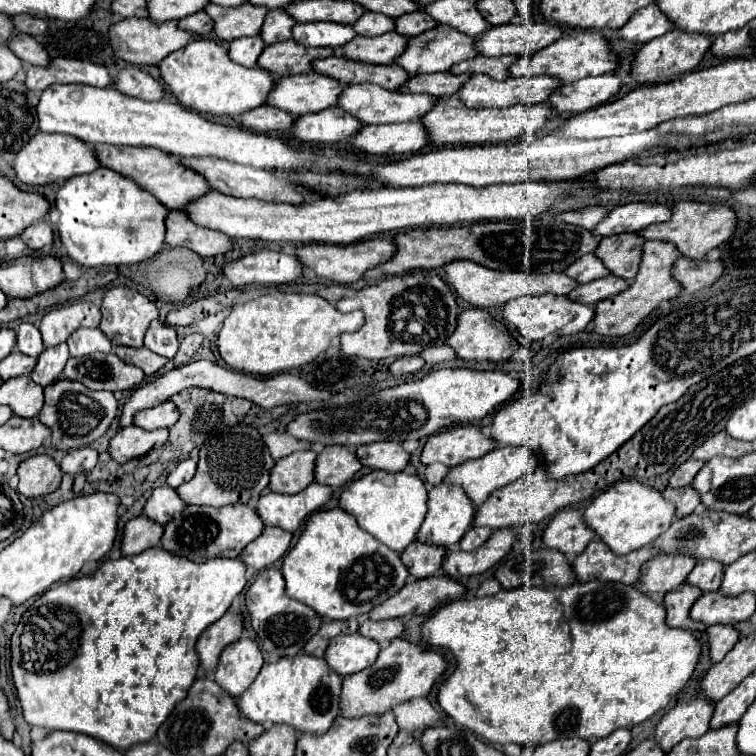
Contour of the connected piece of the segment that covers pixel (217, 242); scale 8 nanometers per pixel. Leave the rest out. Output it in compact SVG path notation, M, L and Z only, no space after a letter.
M181 210L169 212L165 226L165 244L171 248L183 246L197 252L199 256L217 256L231 250L231 240L227 236L221 236L221 232L213 232L209 228L195 226Z

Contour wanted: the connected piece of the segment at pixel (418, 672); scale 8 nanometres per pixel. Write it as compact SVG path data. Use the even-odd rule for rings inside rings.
M395 638L389 644L389 648L379 652L375 664L371 664L369 668L357 674L349 674L343 678L341 702L339 702L341 716L361 718L369 714L381 714L381 712L393 710L397 704L403 704L411 698L427 696L435 680L445 672L445 668L447 668L447 662L439 652Z

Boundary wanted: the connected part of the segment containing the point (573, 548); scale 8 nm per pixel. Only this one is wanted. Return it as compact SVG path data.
M573 508L557 512L555 518L543 530L543 546L565 554L569 560L573 556L579 556L583 548L591 542L591 538L593 532L585 528L581 514Z

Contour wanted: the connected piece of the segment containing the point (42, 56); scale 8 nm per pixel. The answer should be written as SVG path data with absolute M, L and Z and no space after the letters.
M13 34L7 42L7 48L25 64L47 64L49 56L41 44L29 34Z

